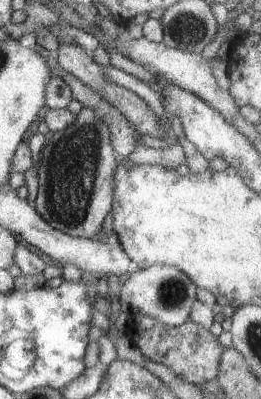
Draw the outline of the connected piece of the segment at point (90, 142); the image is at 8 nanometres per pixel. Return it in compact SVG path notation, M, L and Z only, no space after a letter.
M82 108L75 122L59 132L54 132L41 149L39 156L39 190L34 203L35 210L54 229L75 238L88 238L98 234L104 219L111 210L114 191L114 172L117 163L122 160L114 151L110 143L110 132L106 122L90 108Z

